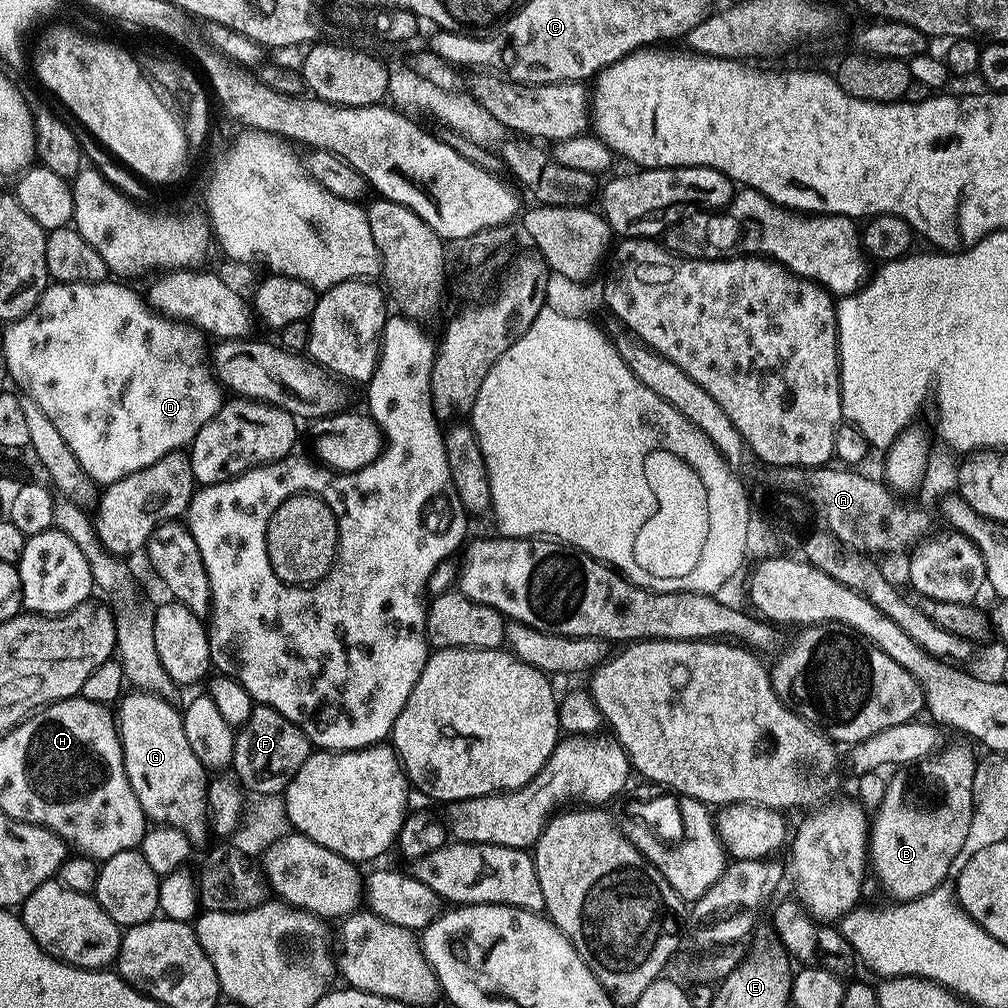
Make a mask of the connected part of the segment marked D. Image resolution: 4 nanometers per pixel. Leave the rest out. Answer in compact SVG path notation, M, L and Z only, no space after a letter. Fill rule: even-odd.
M111 279L103 280L100 284L58 284L49 283L40 295L40 301L24 315L21 320L11 321L4 332L4 360L8 363L8 368L12 371L12 376L16 380L22 380L29 388L30 398L42 406L42 414L58 426L58 434L70 446L74 452L74 458L82 466L82 470L95 480L97 485L107 486L114 483L115 480L121 480L126 474L134 474L134 470L142 470L158 458L177 450L184 450L191 445L193 438L214 418L214 414L222 403L221 385L216 378L196 361L194 351L200 346L201 333L195 327L189 326L183 322L177 322L155 310L146 303L145 297L140 296L132 288L127 288L124 284L112 284Z

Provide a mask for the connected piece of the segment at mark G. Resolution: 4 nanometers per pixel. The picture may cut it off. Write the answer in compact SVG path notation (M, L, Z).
M145 690L130 692L121 695L118 701L118 731L130 786L149 821L163 822L170 827L180 828L188 837L197 838L203 834L204 827L207 829L210 824L208 792L206 779L204 780L206 769L204 765L196 763L194 750L188 748L186 730L183 726L184 717L177 711L178 708L172 705L171 699Z

